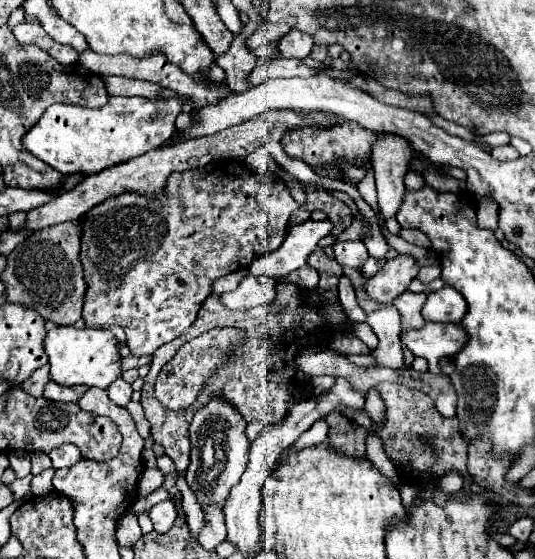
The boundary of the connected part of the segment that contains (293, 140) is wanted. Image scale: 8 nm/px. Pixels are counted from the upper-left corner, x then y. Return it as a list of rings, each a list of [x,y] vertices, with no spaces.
[[[344,122],[344,124],[336,124],[336,126],[328,126],[328,128],[318,128],[318,126],[306,126],[306,128],[298,128],[298,130],[288,130],[280,144],[284,148],[284,152],[290,158],[298,158],[310,166],[316,164],[324,164],[324,166],[334,166],[340,170],[340,166],[336,164],[336,158],[346,158],[348,162],[356,160],[356,158],[370,158],[370,146],[372,142],[378,138],[376,132],[364,130],[360,126],[356,126],[354,122]]]

